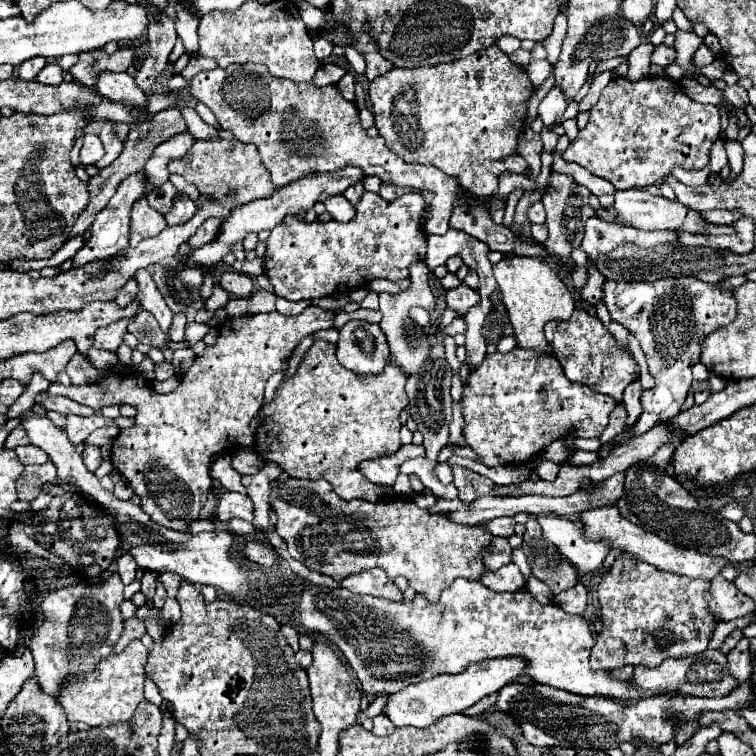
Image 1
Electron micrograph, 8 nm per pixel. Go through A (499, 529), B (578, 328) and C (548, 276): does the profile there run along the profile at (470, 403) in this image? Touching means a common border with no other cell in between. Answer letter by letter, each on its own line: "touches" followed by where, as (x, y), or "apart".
A: apart
B: touches (580, 382)
C: touches (534, 351)

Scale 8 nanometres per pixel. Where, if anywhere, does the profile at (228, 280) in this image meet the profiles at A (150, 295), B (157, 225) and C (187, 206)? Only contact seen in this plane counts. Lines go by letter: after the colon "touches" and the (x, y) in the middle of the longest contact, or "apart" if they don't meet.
A: apart
B: apart
C: apart

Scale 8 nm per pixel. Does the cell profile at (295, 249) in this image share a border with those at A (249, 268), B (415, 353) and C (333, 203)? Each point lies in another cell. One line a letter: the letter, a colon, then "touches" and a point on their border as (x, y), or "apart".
A: touches (263, 265)
B: touches (413, 265)
C: touches (348, 220)

